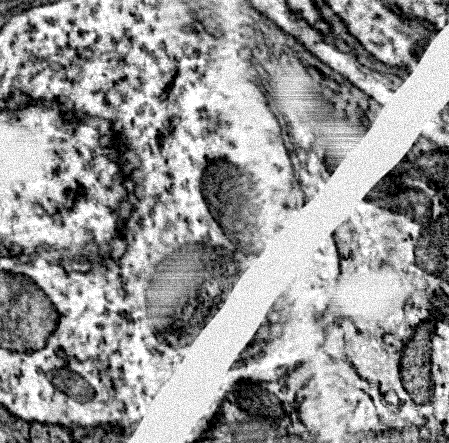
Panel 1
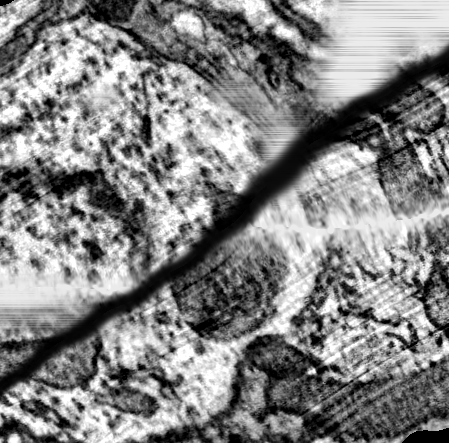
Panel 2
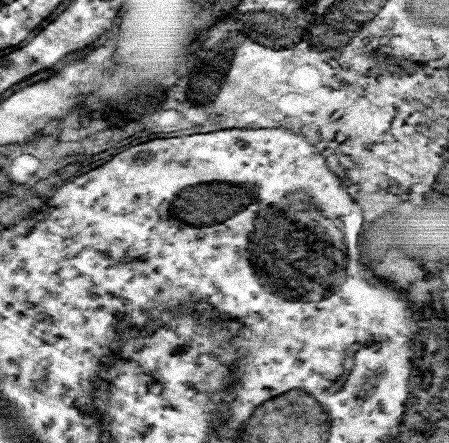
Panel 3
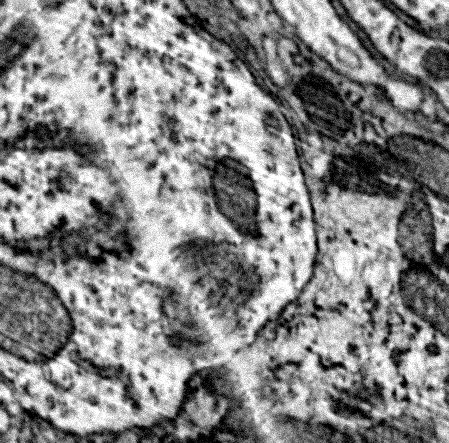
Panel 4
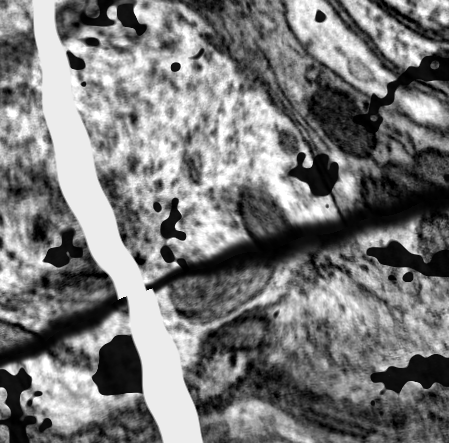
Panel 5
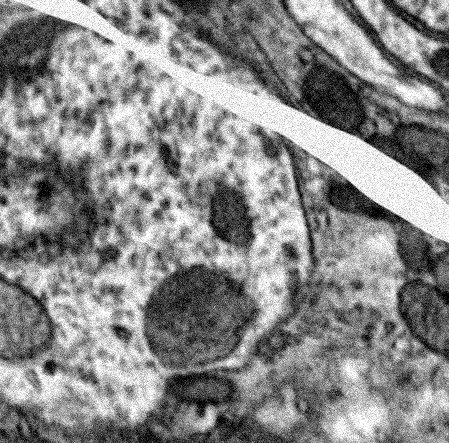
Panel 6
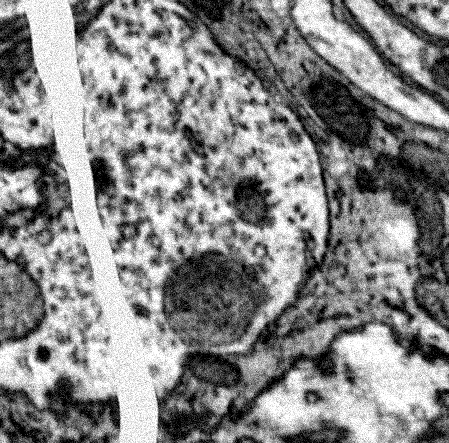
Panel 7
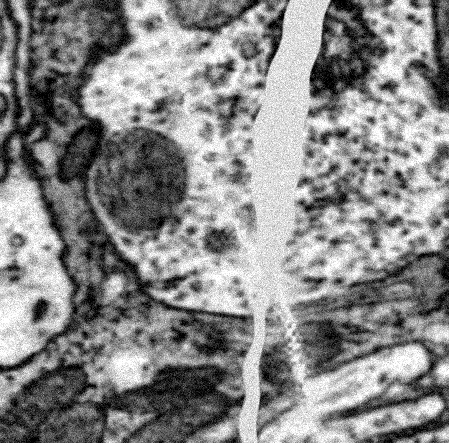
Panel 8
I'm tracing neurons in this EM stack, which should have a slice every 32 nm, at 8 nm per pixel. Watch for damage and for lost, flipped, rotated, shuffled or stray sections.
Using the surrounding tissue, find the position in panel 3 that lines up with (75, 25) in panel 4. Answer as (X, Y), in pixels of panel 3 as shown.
(19, 338)

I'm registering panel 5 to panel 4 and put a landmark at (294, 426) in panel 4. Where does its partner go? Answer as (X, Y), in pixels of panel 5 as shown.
(332, 400)

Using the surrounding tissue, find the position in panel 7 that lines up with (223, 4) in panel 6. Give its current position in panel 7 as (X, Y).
(234, 8)

